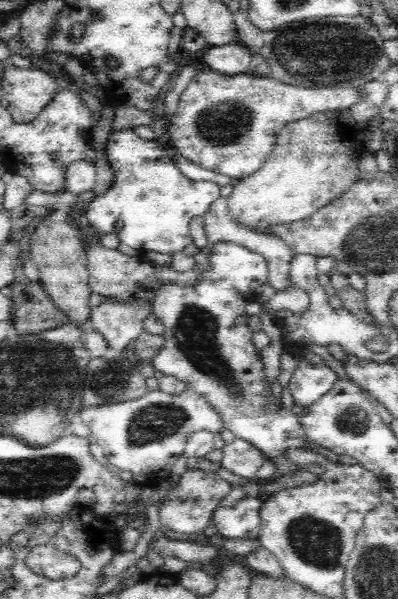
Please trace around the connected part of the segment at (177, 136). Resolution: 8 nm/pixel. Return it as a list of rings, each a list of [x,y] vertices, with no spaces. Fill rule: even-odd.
[[[202,69],[202,71],[191,81],[187,88],[184,89],[180,98],[178,108],[174,116],[166,122],[167,128],[169,131],[167,142],[171,143],[171,146],[175,147],[177,151],[185,156],[188,160],[191,160],[191,163],[194,165],[199,165],[205,169],[210,169],[218,174],[226,175],[228,178],[231,178],[233,181],[239,181],[244,177],[254,174],[257,170],[263,167],[263,164],[266,164],[267,158],[272,152],[274,142],[278,132],[280,132],[288,123],[302,120],[312,116],[313,114],[326,111],[339,111],[340,109],[348,109],[360,95],[361,88],[299,88],[298,86],[289,86],[288,84],[283,84],[282,82],[277,82],[272,78],[267,76],[257,77],[251,73],[243,73],[236,75],[222,75],[215,71],[209,71],[207,69]]]

